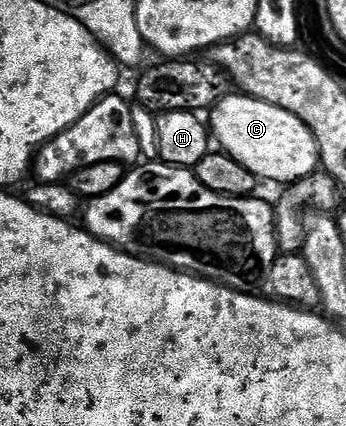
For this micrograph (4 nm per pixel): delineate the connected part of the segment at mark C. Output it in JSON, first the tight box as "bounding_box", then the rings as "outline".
{"bounding_box":[209,92,320,187],"outline":[[[232,92],[213,106],[209,113],[209,129],[218,148],[237,159],[241,167],[249,167],[260,182],[276,181],[279,187],[286,187],[320,168],[317,139],[297,115],[242,92]]]}

